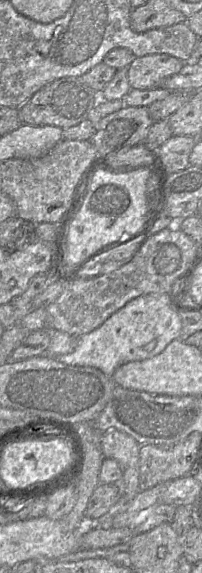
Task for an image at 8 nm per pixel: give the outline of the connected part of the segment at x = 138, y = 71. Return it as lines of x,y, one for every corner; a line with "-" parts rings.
151,54
136,57
128,66
128,81
131,89
152,89
162,86
168,77
178,73
183,63
167,54

